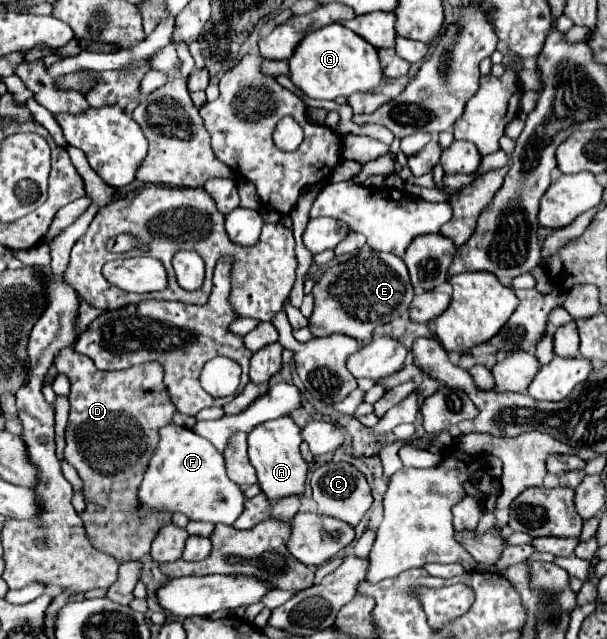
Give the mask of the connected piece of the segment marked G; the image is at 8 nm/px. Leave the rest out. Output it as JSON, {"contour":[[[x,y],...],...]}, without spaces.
{"contour":[[[328,24],[308,32],[296,46],[288,64],[294,86],[316,100],[336,100],[338,96],[348,98],[354,92],[370,92],[382,80],[376,48],[340,24]]]}

